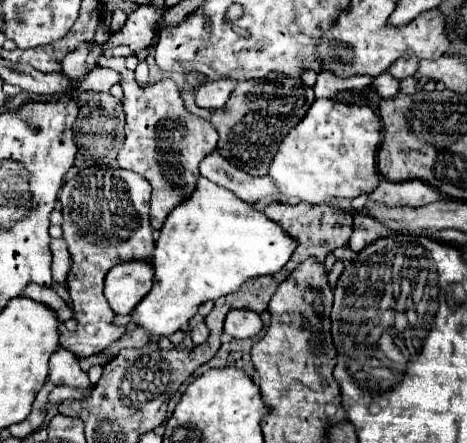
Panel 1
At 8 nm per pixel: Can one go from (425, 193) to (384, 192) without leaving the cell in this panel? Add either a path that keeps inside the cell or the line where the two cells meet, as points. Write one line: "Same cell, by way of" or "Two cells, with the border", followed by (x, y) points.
Same cell, by way of (405, 191)

